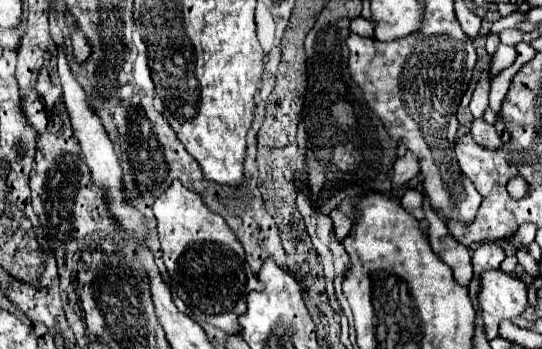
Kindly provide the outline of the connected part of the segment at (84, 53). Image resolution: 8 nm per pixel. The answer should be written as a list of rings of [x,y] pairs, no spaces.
[[[72,29],[70,37],[72,37],[72,47],[74,47],[74,59],[76,61],[84,61],[88,57],[88,53],[90,53],[90,47],[88,47],[84,35],[80,31]]]

